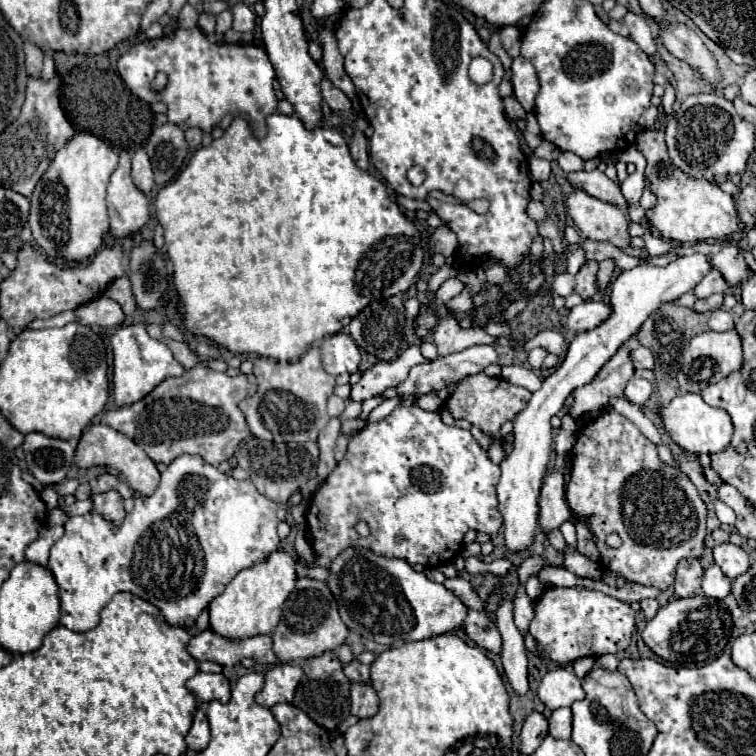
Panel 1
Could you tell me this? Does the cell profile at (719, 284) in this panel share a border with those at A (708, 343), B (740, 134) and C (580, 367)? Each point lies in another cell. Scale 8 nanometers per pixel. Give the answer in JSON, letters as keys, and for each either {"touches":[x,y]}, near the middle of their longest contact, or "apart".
{"A":"apart","B":"apart","C":{"touches":[701,278]}}

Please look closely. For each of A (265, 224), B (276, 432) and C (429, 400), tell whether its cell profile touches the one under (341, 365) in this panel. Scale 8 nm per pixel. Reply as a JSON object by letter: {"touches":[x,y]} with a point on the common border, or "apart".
{"A":{"touches":[330,335]},"B":{"touches":[321,362]},"C":"apart"}

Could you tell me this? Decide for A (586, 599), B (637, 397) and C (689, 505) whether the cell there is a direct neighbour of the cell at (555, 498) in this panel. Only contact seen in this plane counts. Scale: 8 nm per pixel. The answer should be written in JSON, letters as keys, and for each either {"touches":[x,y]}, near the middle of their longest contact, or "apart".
{"A":"apart","B":"apart","C":{"touches":[565,497]}}

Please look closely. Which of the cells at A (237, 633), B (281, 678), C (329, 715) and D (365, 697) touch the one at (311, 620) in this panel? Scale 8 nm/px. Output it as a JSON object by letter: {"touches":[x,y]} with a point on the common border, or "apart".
{"A":{"touches":[283,604]},"B":{"touches":[289,662]},"C":{"touches":[318,655]},"D":"apart"}

